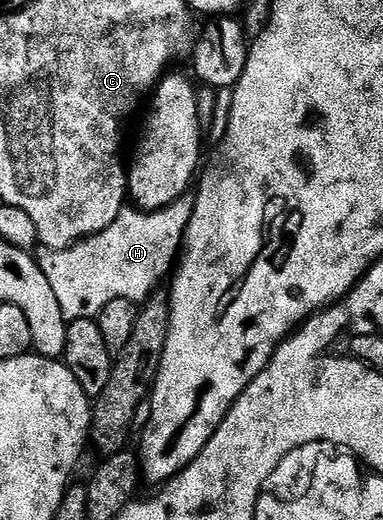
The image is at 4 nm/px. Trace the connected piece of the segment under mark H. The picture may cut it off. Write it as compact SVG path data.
M186 194L160 211L125 209L102 233L94 233L61 251L45 250L38 262L42 273L46 273L46 281L50 281L50 289L54 289L54 297L58 297L65 319L95 319L110 301L119 299L143 304L159 288L156 286L164 274L165 279L169 274L195 208L195 198Z

